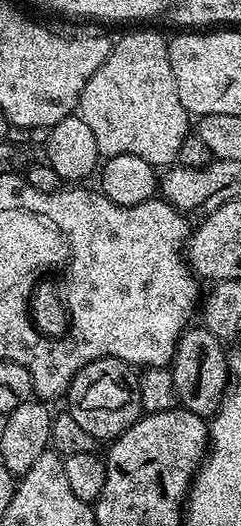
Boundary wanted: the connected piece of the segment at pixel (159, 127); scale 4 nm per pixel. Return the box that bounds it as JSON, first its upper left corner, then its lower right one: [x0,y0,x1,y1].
[76,30,192,168]

